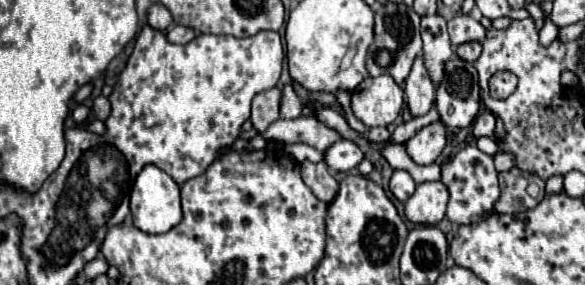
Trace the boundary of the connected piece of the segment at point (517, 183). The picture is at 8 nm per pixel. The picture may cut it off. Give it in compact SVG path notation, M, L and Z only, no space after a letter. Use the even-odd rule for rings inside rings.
M509 170L499 174L499 188L501 198L495 204L495 210L501 214L513 214L519 210L529 210L537 204L537 200L531 200L527 194L529 182L535 182L535 174L527 174L521 170Z

